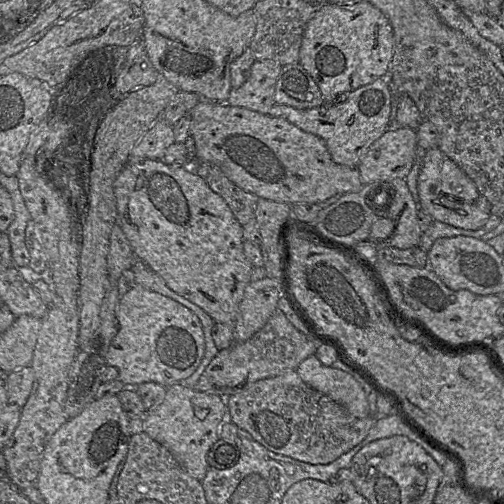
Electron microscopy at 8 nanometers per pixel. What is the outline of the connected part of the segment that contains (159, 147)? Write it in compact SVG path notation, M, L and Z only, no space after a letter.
M160 118L134 146L130 161L161 160L164 151L174 142L172 126Z

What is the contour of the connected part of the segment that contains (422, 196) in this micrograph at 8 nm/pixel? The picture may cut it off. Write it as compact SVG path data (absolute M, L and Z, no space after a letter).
M439 147L427 150L418 176L419 210L439 221L467 230L481 228L491 217L491 206L475 183Z

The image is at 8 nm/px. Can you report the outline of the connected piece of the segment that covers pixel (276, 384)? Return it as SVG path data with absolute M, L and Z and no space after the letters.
M296 370L258 380L226 398L227 419L252 440L276 454L295 460L326 465L358 445L375 423L374 416L355 418L340 404L308 386Z

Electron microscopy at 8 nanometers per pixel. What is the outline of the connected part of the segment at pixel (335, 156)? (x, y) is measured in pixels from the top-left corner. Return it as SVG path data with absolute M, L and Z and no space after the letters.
M386 77L360 86L333 103L309 109L296 109L288 105L274 104L268 115L287 120L304 132L321 138L332 160L340 165L358 167L367 149L391 124L391 111L394 98L392 86Z

